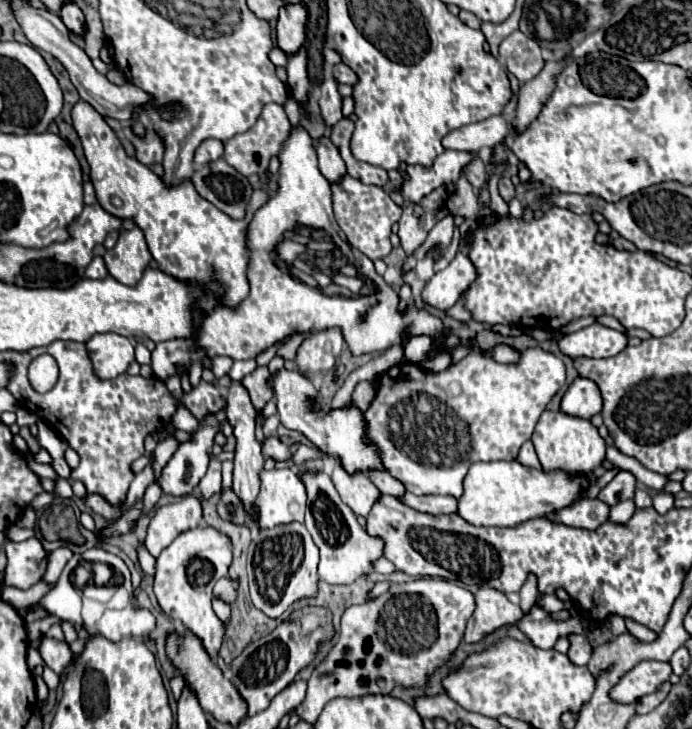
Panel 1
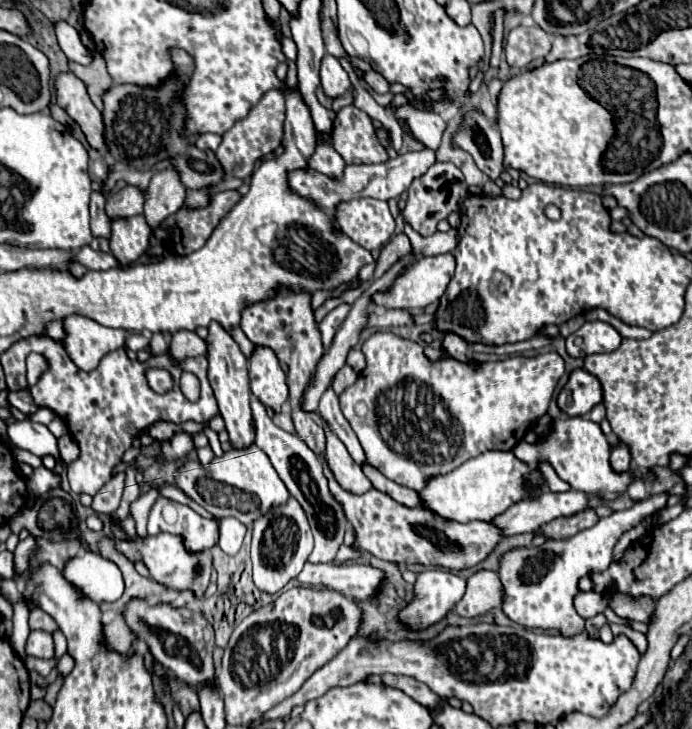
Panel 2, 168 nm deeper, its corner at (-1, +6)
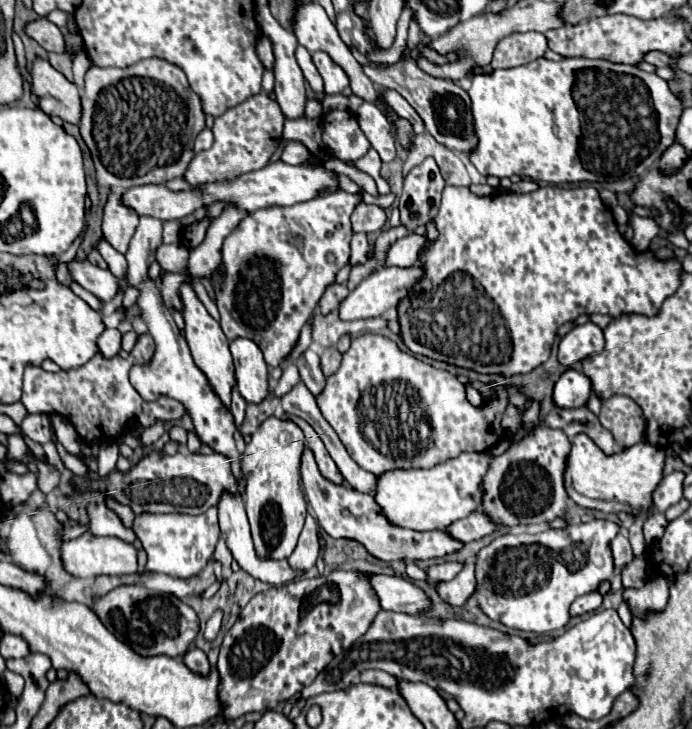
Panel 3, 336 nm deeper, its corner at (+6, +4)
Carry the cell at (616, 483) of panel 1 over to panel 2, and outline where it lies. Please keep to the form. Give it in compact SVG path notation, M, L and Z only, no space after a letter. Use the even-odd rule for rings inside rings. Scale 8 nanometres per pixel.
M619 444L615 450L611 450L611 468L615 472L619 474L629 472L629 460L631 460L631 454L625 444Z

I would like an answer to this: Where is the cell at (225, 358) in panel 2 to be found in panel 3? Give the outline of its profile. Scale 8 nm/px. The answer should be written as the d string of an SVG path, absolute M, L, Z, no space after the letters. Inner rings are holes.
M188 282L180 284L178 292L180 292L182 304L184 304L184 310L182 310L184 324L186 324L184 326L184 338L186 338L186 342L190 346L194 362L208 376L208 380L214 386L214 390L218 392L222 404L230 406L230 392L232 392L232 386L236 382L234 382L234 364L232 364L232 356L230 356L230 350L228 350L228 340L226 340L220 324L208 314L208 310L200 302L200 298L196 296L192 284L188 284Z

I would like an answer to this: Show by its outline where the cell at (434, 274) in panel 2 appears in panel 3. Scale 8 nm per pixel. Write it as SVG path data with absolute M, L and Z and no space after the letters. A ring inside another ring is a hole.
M382 266L376 272L368 274L338 306L338 316L340 320L360 320L360 318L374 318L382 316L388 308L396 308L398 302L406 296L406 292L424 276L422 268L412 266L412 268L388 268Z

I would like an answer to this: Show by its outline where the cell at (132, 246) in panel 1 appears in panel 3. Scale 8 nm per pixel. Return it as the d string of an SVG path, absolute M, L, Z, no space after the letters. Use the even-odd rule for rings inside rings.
M110 192L108 202L104 206L104 222L102 222L104 240L118 252L126 254L128 244L136 232L136 224L138 214L132 212L132 208L120 204L118 192Z

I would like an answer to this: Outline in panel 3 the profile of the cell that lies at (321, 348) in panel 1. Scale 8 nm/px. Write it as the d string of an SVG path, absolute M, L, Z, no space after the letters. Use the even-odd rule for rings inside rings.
M332 282L332 284L324 290L324 294L322 294L322 298L320 298L320 308L322 308L322 312L328 314L330 310L336 310L338 304L340 304L346 296L348 296L348 288L346 288L344 284Z

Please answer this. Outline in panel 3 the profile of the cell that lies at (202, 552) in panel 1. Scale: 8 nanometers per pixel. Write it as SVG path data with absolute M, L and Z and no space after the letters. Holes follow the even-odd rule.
M84 532L76 540L62 542L60 556L62 556L64 570L74 578L96 578L102 574L106 574L106 576L128 576L138 571L137 550L134 550L132 544L126 544L124 540L116 540L116 538L92 536L90 532Z

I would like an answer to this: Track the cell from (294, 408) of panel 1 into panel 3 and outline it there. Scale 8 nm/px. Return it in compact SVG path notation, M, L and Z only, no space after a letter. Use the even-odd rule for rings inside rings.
M236 338L230 342L230 352L234 358L234 378L236 378L238 392L246 402L254 402L254 404L262 402L268 396L268 366L264 362L258 344L248 338Z

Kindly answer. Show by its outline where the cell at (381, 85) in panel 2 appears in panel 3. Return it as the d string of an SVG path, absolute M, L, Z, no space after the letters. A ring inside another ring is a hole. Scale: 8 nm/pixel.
M380 88L380 92L384 94L384 98L386 98L386 102L398 112L398 116L402 116L404 120L408 120L410 124L412 124L412 130L416 132L416 134L422 134L426 128L424 128L424 122L422 122L422 118L416 114L416 110L396 92L396 90L386 90L386 88Z

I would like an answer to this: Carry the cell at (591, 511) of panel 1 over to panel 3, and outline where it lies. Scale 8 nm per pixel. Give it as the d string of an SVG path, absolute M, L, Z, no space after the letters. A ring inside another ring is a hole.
M472 512L472 516L466 516L464 520L456 520L456 524L450 524L446 528L446 532L454 540L472 542L472 540L478 540L482 536L492 534L496 528L498 526L488 516L484 516L482 512Z

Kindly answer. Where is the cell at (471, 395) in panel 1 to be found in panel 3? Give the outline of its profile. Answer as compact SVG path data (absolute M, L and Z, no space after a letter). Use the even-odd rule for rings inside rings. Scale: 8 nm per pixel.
M364 334L354 338L348 352L342 354L340 368L326 376L326 386L316 396L316 404L352 460L378 476L394 468L432 468L462 452L490 450L504 436L500 418L508 406L508 396L514 392L514 388L504 388L498 400L488 402L484 408L474 408L466 400L464 384L454 374L416 360L410 352L402 352L392 340L380 334Z

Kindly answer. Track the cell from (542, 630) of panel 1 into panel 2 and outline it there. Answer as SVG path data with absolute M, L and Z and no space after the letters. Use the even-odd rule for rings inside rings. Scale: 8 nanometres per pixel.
M667 494L649 496L643 502L637 502L631 510L615 512L607 518L601 518L593 528L575 534L569 540L547 540L539 548L519 548L509 552L501 560L499 578L505 588L503 612L523 628L541 628L541 630L559 630L561 636L571 638L583 632L585 620L575 612L573 598L579 592L577 580L589 572L601 572L611 564L613 548L623 532L639 524L643 518L653 516L663 510Z

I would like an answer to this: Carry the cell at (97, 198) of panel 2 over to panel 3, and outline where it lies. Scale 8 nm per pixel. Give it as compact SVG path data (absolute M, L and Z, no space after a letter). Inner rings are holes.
M104 238L98 242L98 252L100 252L102 258L106 260L106 264L108 264L110 272L112 272L114 276L122 278L122 276L126 274L126 258L124 258L120 252L116 252Z

